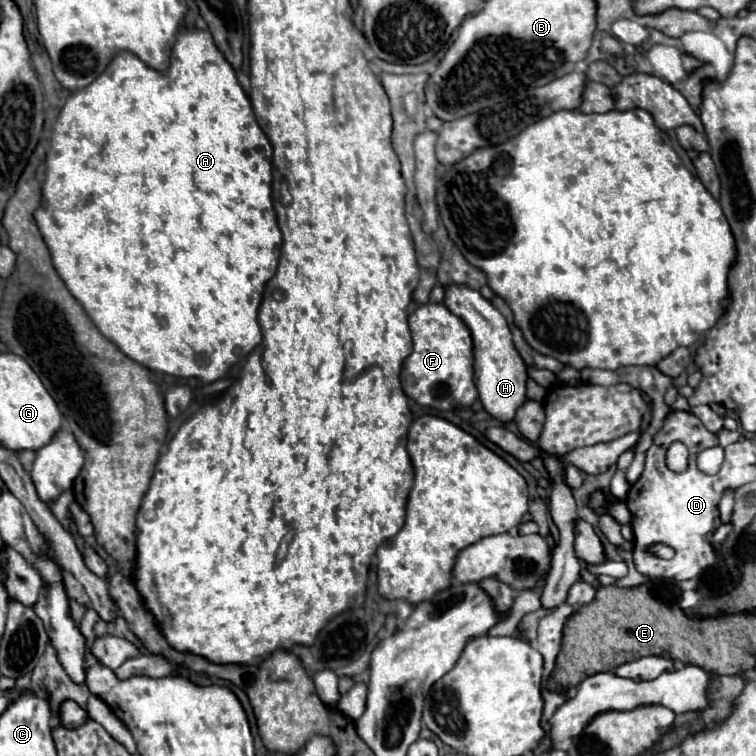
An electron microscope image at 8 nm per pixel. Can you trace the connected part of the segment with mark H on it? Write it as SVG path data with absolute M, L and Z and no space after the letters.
M446 285L444 287L444 305L450 313L460 317L464 325L470 329L472 341L474 341L474 383L480 393L480 401L484 409L500 419L500 421L512 421L516 415L516 409L526 401L526 365L522 357L518 355L512 333L508 329L506 319L498 309L492 307L488 299L484 299L476 289L466 285Z

